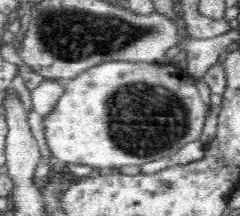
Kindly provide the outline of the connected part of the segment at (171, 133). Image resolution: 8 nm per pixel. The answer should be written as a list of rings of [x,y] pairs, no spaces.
[[[109,60],[65,80],[55,105],[42,115],[42,136],[48,154],[66,165],[119,170],[123,166],[142,166],[178,152],[188,142],[198,140],[204,125],[206,105],[200,99],[196,81],[187,70],[168,63],[142,60]]]

